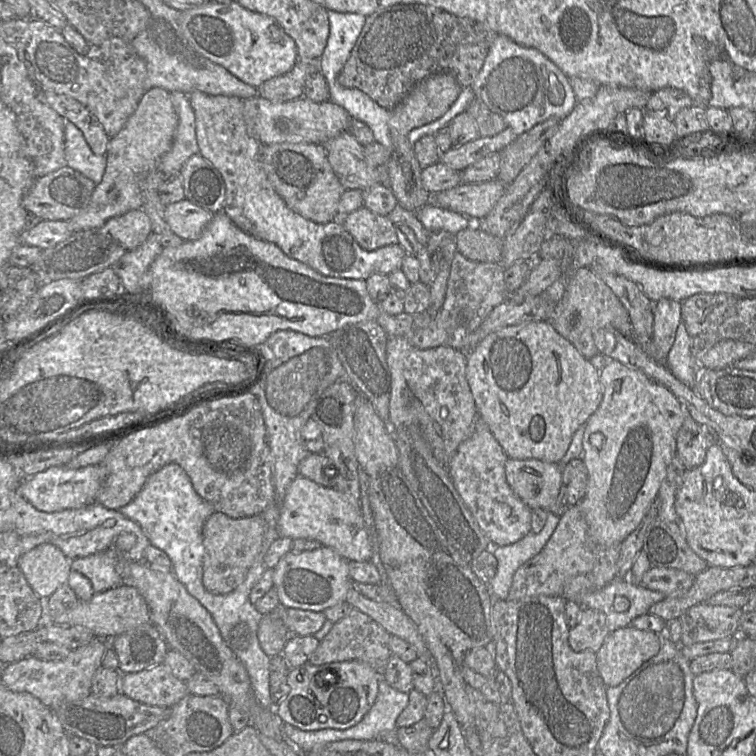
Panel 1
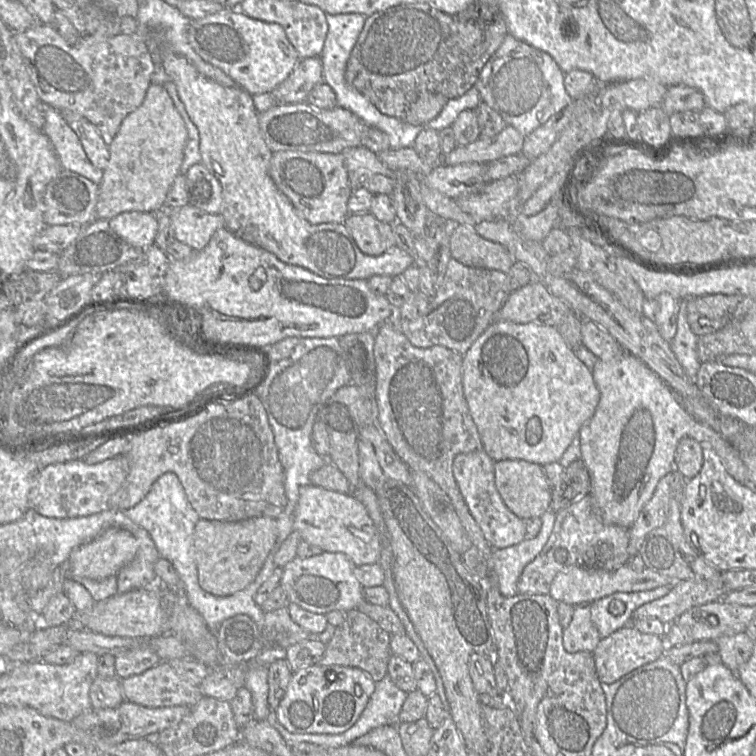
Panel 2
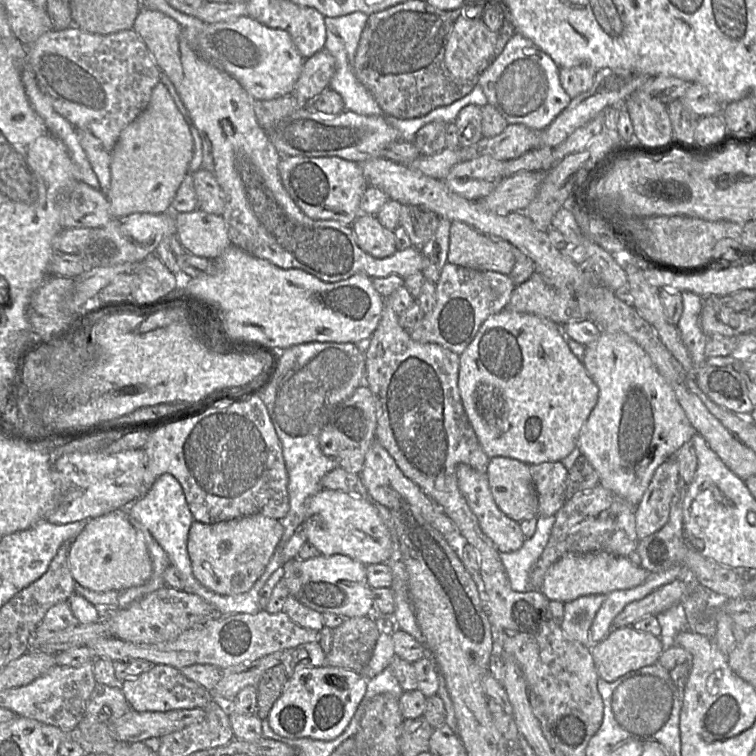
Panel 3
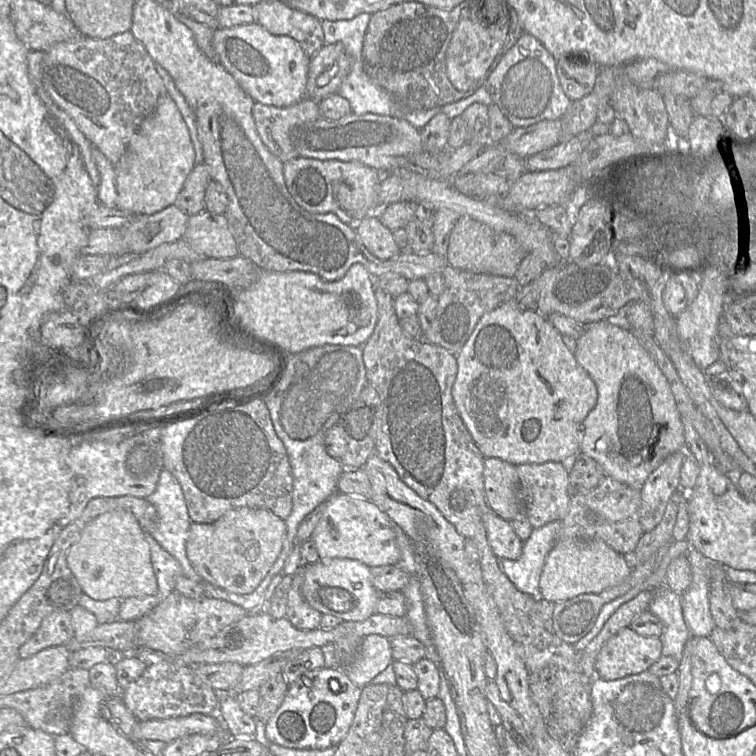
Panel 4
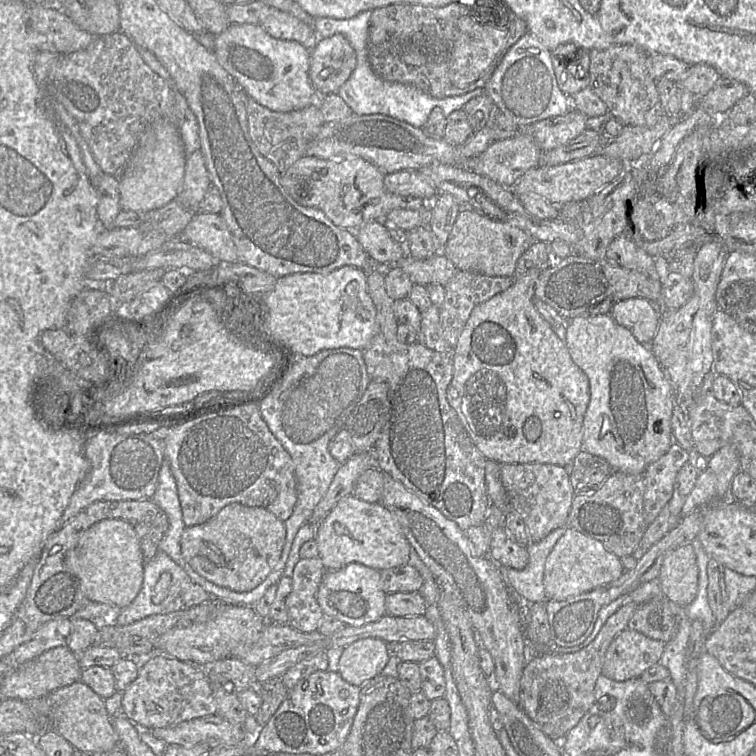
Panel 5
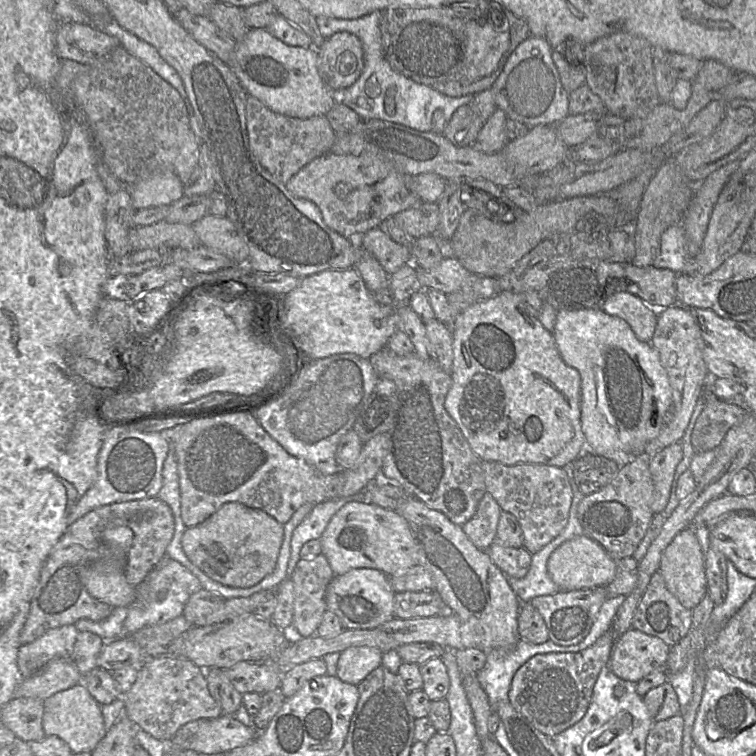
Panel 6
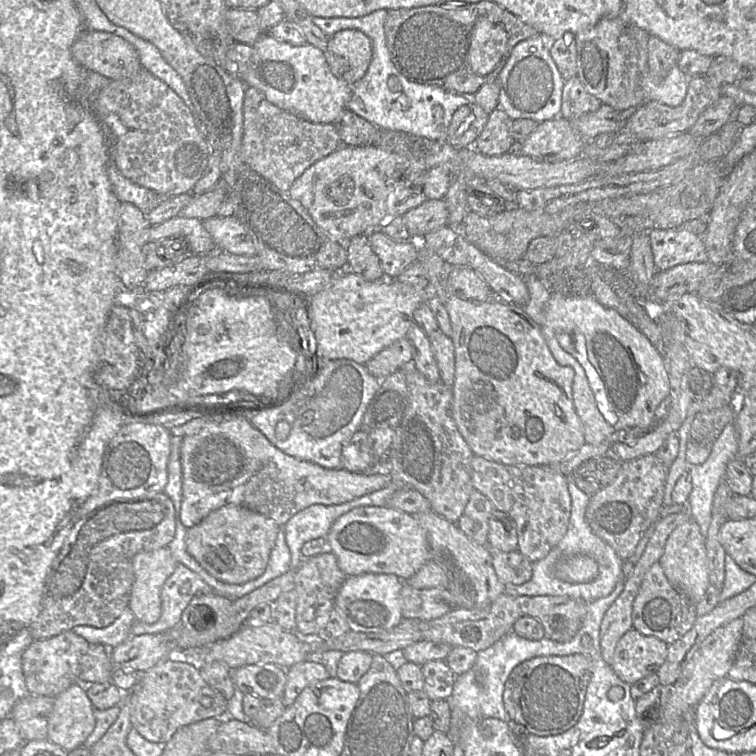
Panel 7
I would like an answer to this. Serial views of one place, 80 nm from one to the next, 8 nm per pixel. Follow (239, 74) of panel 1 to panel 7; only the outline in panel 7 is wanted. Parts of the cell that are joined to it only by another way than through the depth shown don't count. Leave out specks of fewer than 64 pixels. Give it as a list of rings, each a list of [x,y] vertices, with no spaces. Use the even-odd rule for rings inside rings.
[[[267,30],[252,45],[253,53],[241,80],[262,91],[277,107],[312,123],[334,124],[349,102],[352,85],[337,78],[319,48],[307,43],[295,46],[280,41]]]

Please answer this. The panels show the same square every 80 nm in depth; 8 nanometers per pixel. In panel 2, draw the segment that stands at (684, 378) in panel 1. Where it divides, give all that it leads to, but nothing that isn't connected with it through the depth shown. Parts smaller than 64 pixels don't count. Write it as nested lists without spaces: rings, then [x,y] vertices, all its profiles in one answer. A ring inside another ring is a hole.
[[[680,299],[677,332],[671,342],[671,349],[686,373],[695,380],[700,369],[697,346],[699,337],[692,331],[687,315],[688,299]]]

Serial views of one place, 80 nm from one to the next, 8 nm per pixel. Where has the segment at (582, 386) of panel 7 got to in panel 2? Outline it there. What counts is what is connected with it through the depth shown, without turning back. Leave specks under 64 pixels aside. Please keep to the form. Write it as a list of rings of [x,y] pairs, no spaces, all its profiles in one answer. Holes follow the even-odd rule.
[[[623,352],[610,360],[599,358],[592,374],[600,391],[600,401],[594,416],[579,432],[581,459],[591,479],[589,495],[606,523],[627,529],[633,525],[642,508],[653,496],[660,479],[675,469],[677,446],[684,437],[692,437],[702,445],[710,445],[736,481],[754,487],[737,449],[719,432],[694,418],[682,405],[681,399],[639,358],[629,352]]]

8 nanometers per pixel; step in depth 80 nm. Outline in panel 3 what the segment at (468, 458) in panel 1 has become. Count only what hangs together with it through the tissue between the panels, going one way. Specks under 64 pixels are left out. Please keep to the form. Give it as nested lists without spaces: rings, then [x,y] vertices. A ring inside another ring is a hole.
[[[459,464],[456,470],[457,484],[469,508],[476,516],[482,532],[492,541],[499,553],[514,552],[526,540],[520,523],[507,517],[496,505],[490,490],[486,472],[479,472],[467,464]]]

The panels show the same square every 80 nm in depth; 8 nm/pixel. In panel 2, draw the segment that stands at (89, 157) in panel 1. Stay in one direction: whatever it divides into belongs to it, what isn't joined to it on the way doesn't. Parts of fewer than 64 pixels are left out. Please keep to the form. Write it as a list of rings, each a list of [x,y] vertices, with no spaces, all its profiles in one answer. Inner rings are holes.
[[[43,103],[43,113],[45,116],[45,125],[43,132],[52,142],[62,168],[86,177],[95,184],[99,185],[103,178],[104,171],[96,168],[88,159],[82,143],[76,132],[68,125],[64,117],[55,108]]]

